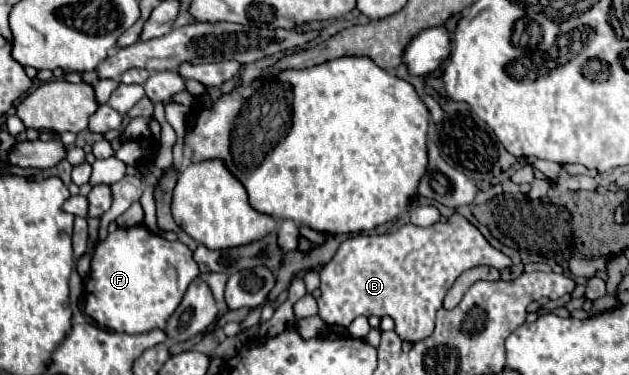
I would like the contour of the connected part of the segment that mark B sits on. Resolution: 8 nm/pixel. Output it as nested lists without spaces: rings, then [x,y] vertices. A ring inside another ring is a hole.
[[[458,212],[446,222],[426,228],[404,224],[390,234],[352,236],[340,244],[334,258],[320,270],[322,296],[318,298],[318,316],[328,324],[348,326],[360,314],[386,314],[394,320],[400,340],[416,344],[434,332],[434,316],[460,272],[476,266],[504,270],[512,266],[512,260],[490,246],[482,232]]]

